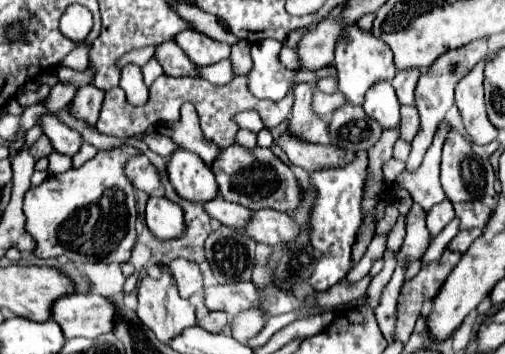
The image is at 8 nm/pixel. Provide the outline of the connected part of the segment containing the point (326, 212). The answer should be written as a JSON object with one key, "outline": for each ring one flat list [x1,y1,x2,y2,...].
{"outline":[[357,152,357,158,345,166,311,172,311,182,317,188,317,202,311,212,311,240,313,246,321,250,321,258,309,280,309,284,315,290,331,288,339,280,343,280,351,268,351,246,355,242,357,228,361,226,363,220,361,200,367,178,365,168,367,168,367,152]]}

